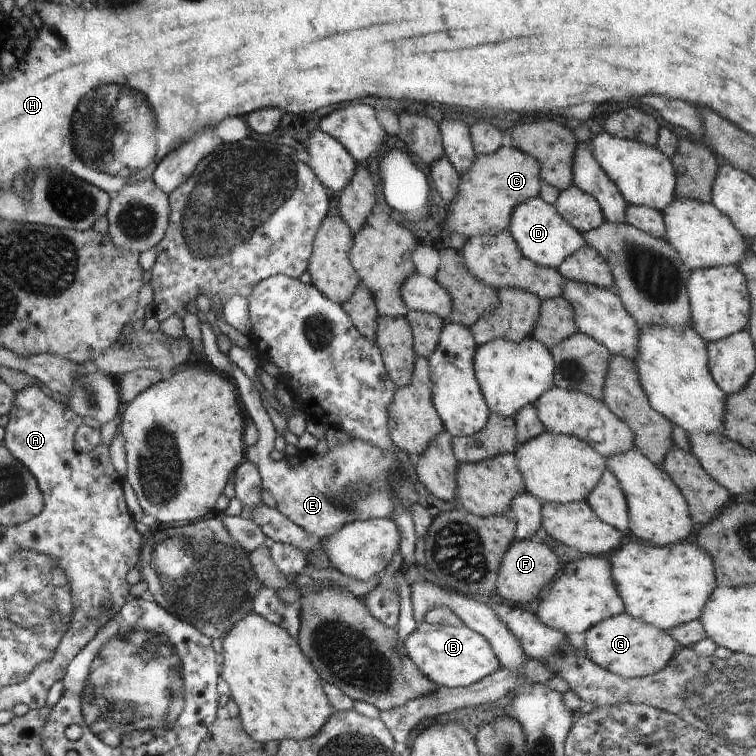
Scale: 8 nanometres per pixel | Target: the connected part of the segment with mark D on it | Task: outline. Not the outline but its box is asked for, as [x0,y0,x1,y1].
[509,198,587,269]

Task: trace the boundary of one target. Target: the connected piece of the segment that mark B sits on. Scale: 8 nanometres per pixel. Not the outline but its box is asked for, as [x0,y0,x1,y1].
[404,621,501,687]

